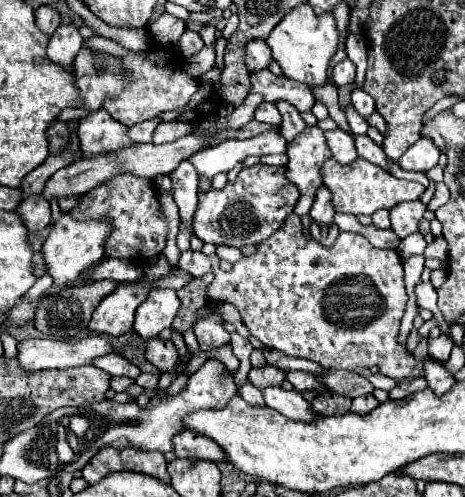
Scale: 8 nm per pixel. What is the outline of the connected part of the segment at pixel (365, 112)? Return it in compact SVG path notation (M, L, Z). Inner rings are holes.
M354 89L354 91L352 91L352 105L354 105L354 109L356 109L362 117L368 117L370 113L376 111L376 109L374 109L374 99L372 99L366 91L362 91L362 89Z

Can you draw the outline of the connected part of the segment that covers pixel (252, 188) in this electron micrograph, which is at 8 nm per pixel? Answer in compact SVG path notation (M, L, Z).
M264 163L244 167L234 183L228 183L224 189L210 189L206 193L198 193L198 207L192 217L194 235L202 243L212 245L228 245L228 247L244 247L258 245L268 239L276 229L282 227L284 219L292 213L298 191L292 183L288 183L284 175L284 167L270 167Z

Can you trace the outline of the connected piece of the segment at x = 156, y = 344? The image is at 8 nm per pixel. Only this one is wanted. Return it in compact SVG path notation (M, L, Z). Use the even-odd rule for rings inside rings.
M148 339L146 341L146 359L156 365L162 373L172 373L178 363L178 351L172 341Z

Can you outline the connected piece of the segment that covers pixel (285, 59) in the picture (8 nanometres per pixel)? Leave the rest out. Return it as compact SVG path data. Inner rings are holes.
M300 3L296 5L296 9L284 15L284 19L268 35L266 43L274 53L274 61L282 67L288 79L296 79L300 83L306 83L308 87L324 85L328 63L338 49L338 33L336 33L334 15L332 11L324 15L316 15L308 3Z

